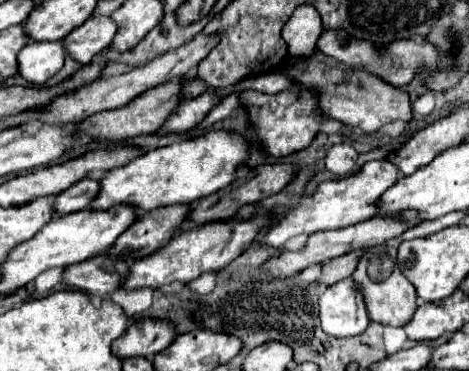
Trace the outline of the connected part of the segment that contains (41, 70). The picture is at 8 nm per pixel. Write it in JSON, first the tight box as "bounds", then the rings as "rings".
{"bounds":[18,42,66,86],"rings":[[[28,42],[18,54],[18,74],[32,86],[42,86],[50,80],[66,60],[62,42]]]}

